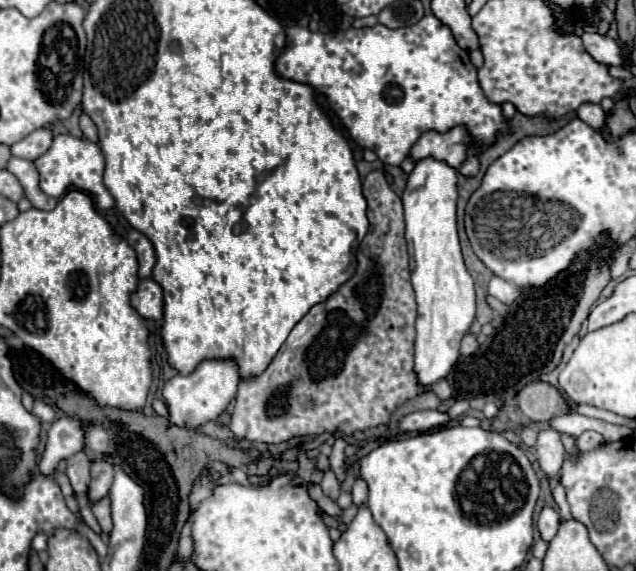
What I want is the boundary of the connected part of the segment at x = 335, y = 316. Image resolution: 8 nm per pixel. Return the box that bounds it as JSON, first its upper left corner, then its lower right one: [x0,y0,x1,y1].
[229,188,421,444]

